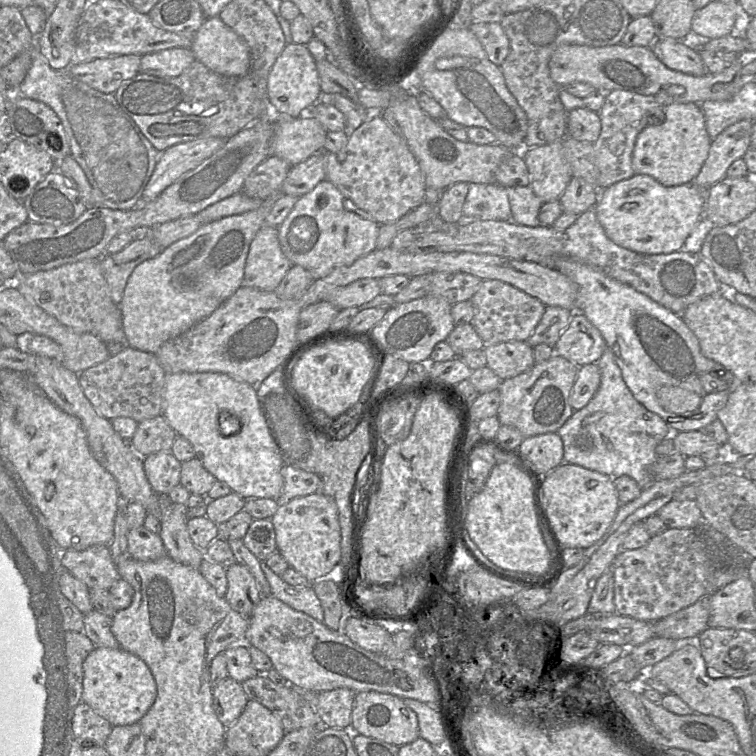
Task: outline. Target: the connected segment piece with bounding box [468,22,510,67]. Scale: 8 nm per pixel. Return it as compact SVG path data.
M471 23L468 29L482 44L489 60L500 67L510 52L509 40L500 23Z

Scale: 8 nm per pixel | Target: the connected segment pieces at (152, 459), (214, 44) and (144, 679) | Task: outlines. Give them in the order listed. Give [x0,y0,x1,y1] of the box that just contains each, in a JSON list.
[[142,451,181,495],[193,16,250,77],[82,648,156,726]]

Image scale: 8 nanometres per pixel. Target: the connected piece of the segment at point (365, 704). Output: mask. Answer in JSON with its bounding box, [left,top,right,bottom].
[350,691,420,747]

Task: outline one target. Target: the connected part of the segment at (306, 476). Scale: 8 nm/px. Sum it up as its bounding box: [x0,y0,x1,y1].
[278,465,322,503]

